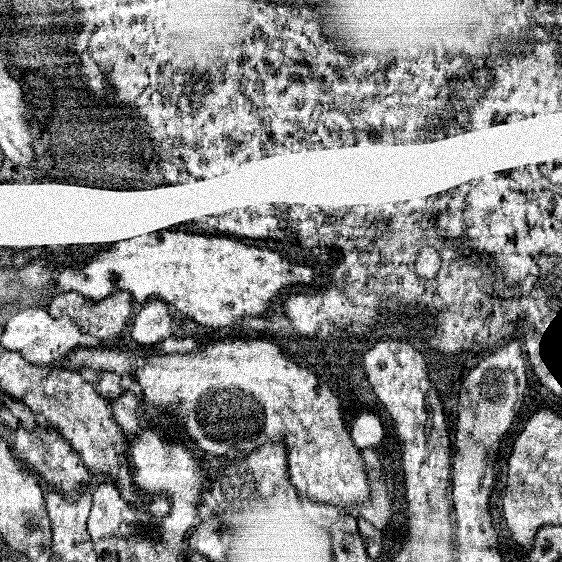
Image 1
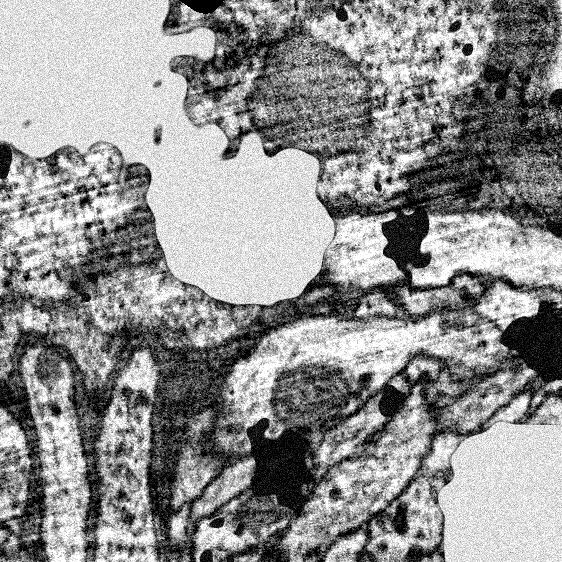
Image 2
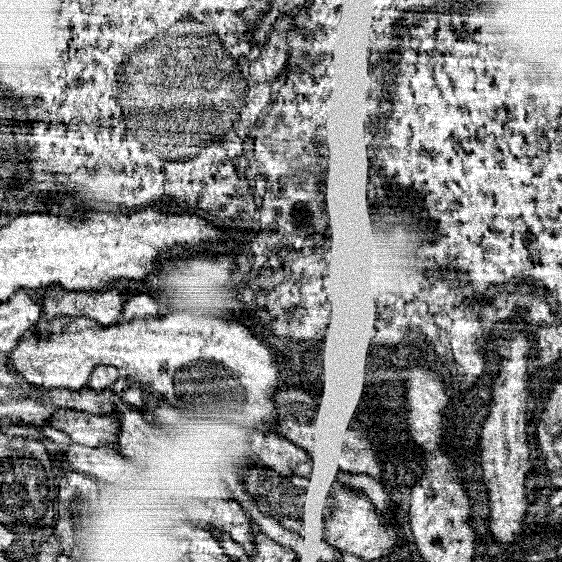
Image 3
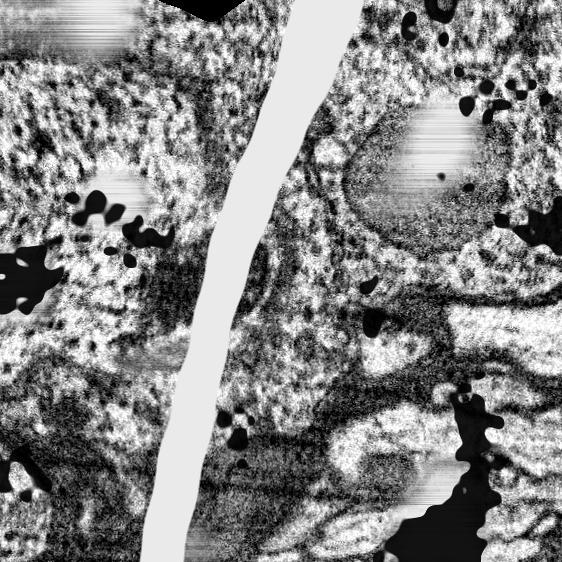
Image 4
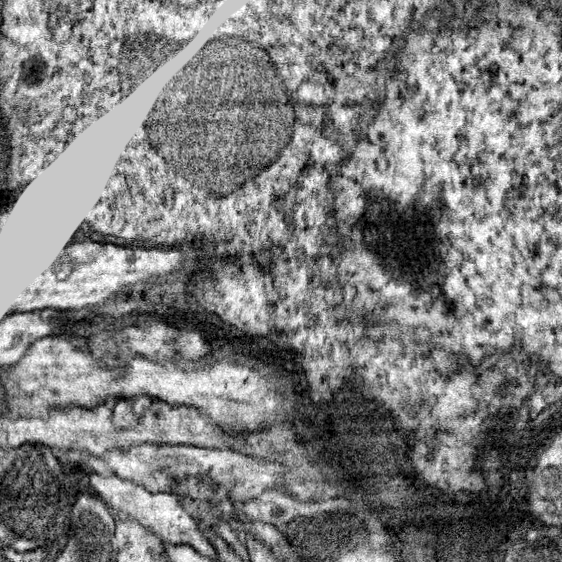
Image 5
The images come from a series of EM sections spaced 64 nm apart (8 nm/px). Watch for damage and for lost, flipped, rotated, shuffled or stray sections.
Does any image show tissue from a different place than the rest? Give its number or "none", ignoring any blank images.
none

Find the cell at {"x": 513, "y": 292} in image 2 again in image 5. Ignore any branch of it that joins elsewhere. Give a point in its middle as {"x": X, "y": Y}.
{"x": 3, "y": 341}

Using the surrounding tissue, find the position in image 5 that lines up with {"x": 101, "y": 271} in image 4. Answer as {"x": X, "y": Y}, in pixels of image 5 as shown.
{"x": 490, "y": 233}

